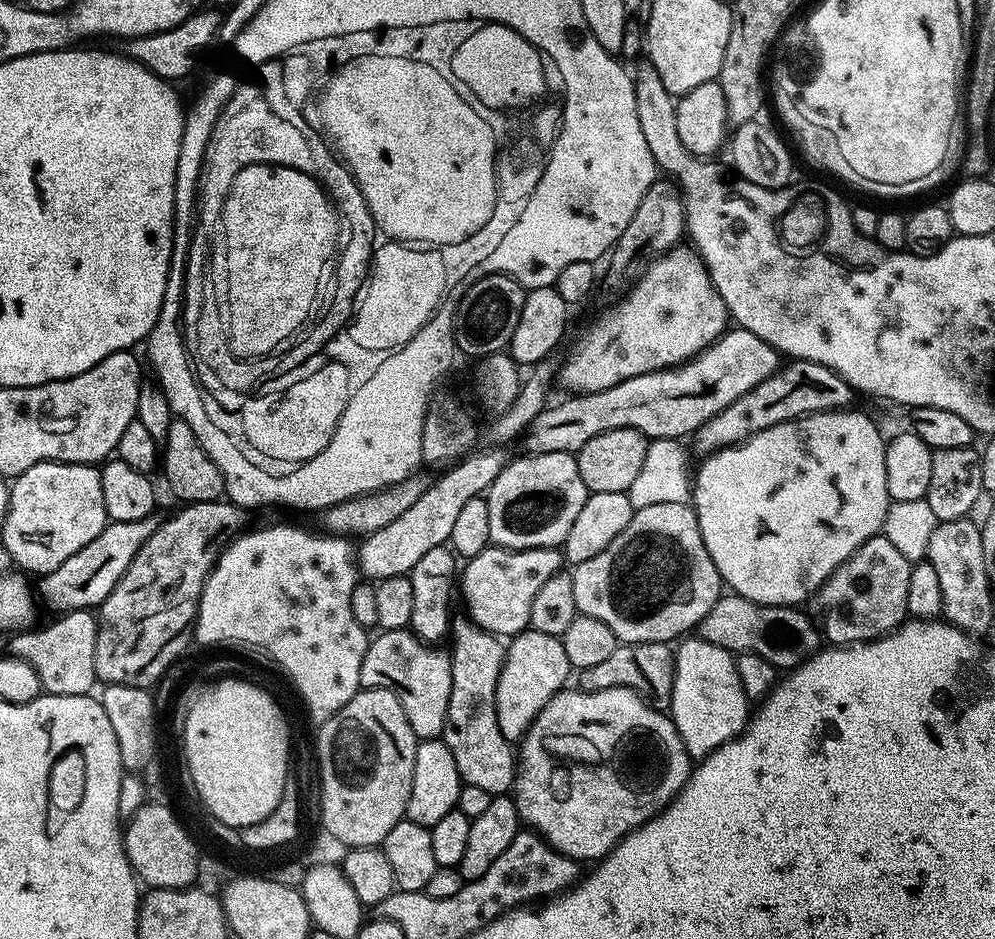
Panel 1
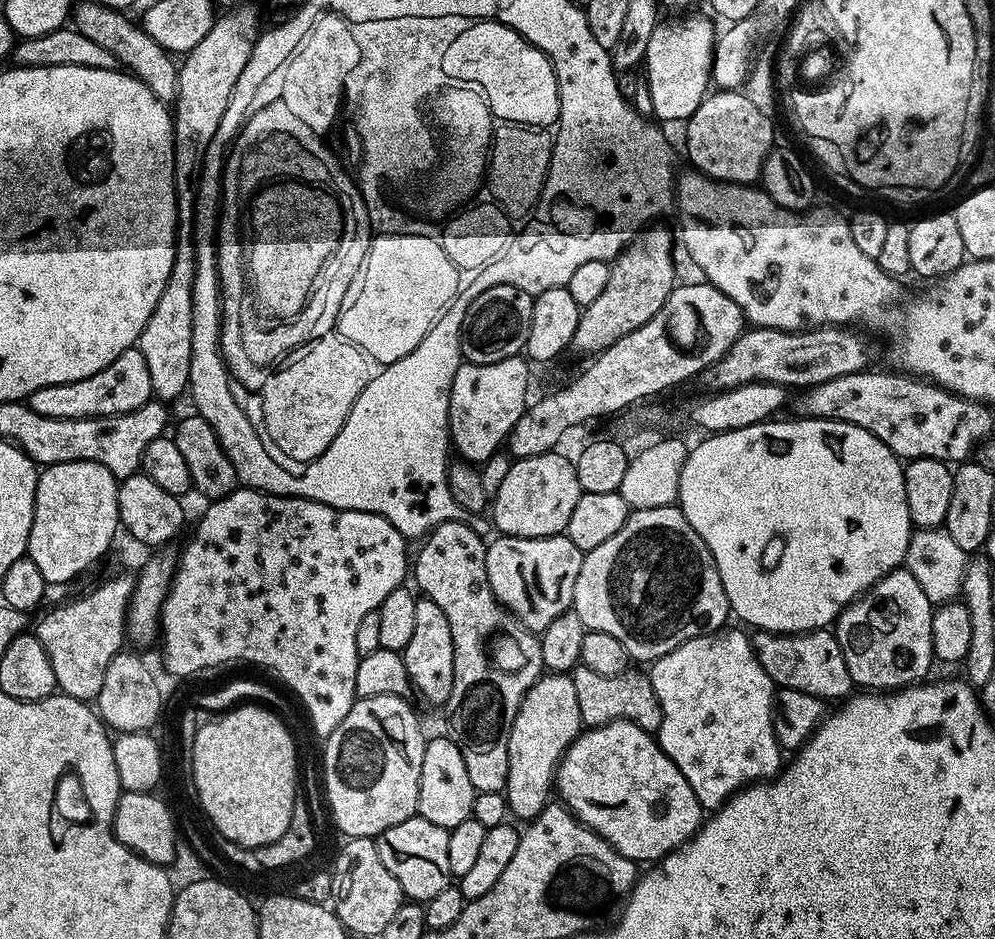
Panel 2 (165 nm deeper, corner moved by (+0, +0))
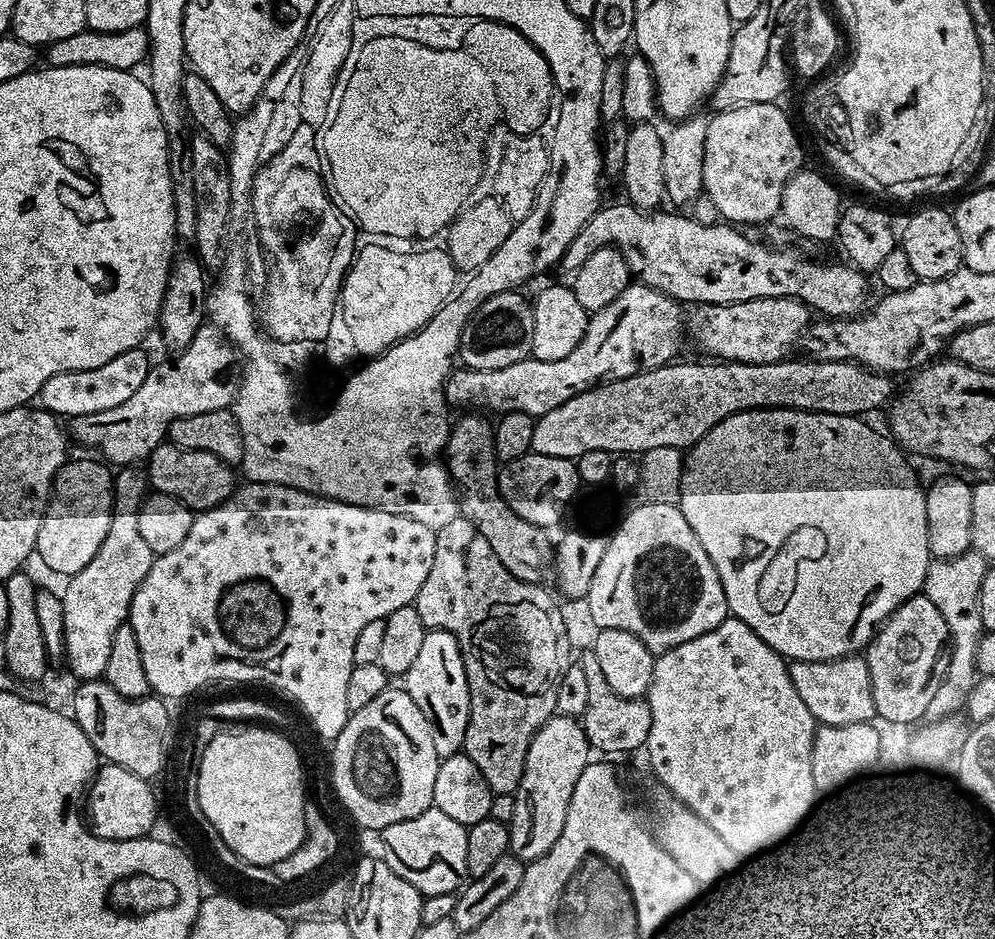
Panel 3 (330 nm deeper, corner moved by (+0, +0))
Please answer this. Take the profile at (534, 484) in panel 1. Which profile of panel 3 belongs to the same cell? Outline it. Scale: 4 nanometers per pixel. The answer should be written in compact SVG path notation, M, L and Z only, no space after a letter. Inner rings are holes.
M530 451L522 458L507 461L499 469L498 479L500 492L504 501L518 514L518 518L526 518L535 528L548 530L551 524L556 524L564 516L564 511L573 503L572 495L576 488L581 487L580 479L576 473L576 466L572 460L547 456Z

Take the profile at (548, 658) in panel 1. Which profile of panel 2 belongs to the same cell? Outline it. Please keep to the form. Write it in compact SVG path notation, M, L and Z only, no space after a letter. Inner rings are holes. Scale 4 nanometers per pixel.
M548 672L530 686L530 690L522 698L518 714L514 718L514 726L510 726L510 742L508 743L508 773L504 792L508 797L508 811L517 821L531 822L553 799L556 782L556 769L561 758L582 731L578 714L578 698L574 691L571 675L562 672Z

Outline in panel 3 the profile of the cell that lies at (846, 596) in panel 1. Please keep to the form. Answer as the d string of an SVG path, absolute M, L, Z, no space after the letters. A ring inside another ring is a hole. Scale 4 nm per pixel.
M923 594L903 600L887 620L876 629L866 649L866 659L870 670L870 686L874 690L876 714L887 721L914 722L928 715L927 707L937 693L938 684L946 670L948 657L946 645L949 643L946 619L938 612L930 598Z

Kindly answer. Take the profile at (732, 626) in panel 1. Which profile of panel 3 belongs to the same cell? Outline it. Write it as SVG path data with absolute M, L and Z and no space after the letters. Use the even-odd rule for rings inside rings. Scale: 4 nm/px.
M853 654L826 662L794 660L788 664L788 673L794 690L798 690L810 714L814 714L817 725L846 726L850 722L869 722L877 715L868 661L863 655Z

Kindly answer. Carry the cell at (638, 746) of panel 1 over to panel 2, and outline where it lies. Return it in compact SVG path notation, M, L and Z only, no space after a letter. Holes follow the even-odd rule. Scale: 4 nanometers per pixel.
M615 720L600 728L581 731L564 751L556 769L554 788L564 807L569 808L581 824L610 842L618 854L637 862L655 862L675 848L681 848L696 835L702 823L700 803L694 798L694 790L690 790L690 782L682 778L682 770L678 770L662 751L659 739L653 733L642 730L629 720Z

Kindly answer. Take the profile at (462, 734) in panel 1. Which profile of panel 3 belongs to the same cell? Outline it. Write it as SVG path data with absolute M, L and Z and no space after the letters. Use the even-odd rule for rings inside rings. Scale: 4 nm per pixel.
M459 514L454 522L436 529L434 560L426 582L418 590L414 606L425 629L441 628L454 638L460 647L470 690L470 718L464 734L463 755L478 766L482 778L493 793L515 793L522 778L526 750L534 734L556 712L558 682L568 668L568 632L564 629L564 616L556 609L550 593L540 584L527 584L518 579L502 562L482 534L466 517Z

